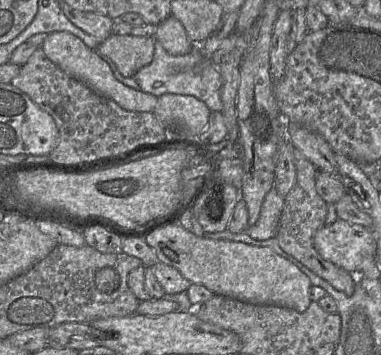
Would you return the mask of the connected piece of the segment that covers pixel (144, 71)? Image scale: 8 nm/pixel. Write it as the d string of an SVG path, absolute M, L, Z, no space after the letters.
M154 39L154 48L152 61L133 76L139 85L139 91L157 98L167 93L194 96L203 101L211 112L222 112L222 78L219 68L209 59L202 58L202 46L194 44L192 50L185 55L171 55Z

